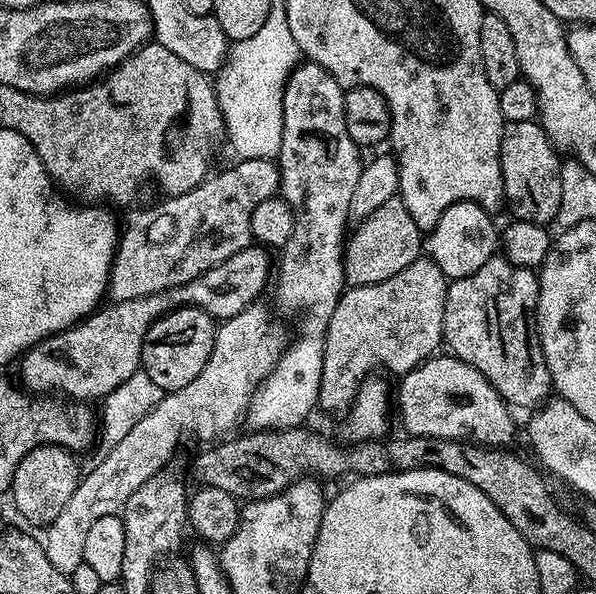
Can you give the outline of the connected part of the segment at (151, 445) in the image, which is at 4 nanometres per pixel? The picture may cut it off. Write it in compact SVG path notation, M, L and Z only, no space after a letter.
M260 306L247 307L238 313L238 317L223 320L217 326L214 349L202 373L198 373L190 385L167 392L161 403L147 413L118 445L108 449L103 454L104 460L89 475L87 472L81 478L78 489L74 489L70 501L66 501L62 513L47 524L45 531L48 532L42 535L44 552L50 557L54 569L71 577L74 569L84 563L86 537L92 526L102 521L102 517L120 515L130 496L173 462L175 455L172 454L187 435L220 441L232 433L227 431L245 422L254 393L275 369L286 346L286 338L276 328L271 313Z

